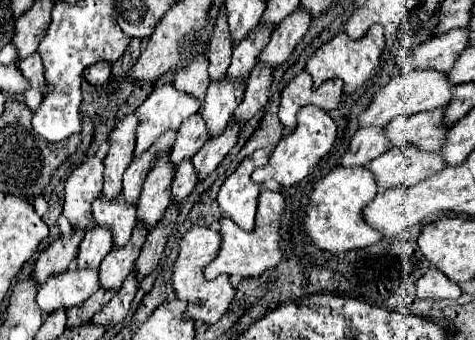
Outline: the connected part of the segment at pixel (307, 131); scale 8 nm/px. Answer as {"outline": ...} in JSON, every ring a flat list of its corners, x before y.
{"outline":[[303,106,301,112,297,112,297,126,291,134,283,136,275,150,269,156,269,164,263,168,257,168,251,178,257,184,263,184,267,180,277,180,281,186,293,186,301,182,313,168,315,164,333,148,337,136,337,126,329,118,329,114,317,106]]}

